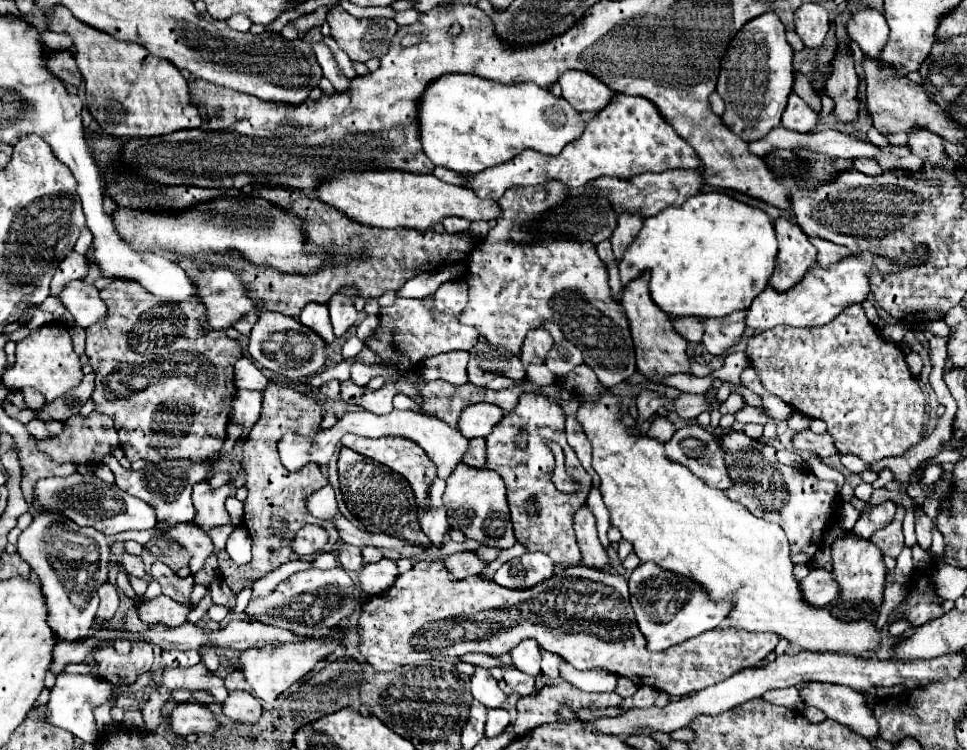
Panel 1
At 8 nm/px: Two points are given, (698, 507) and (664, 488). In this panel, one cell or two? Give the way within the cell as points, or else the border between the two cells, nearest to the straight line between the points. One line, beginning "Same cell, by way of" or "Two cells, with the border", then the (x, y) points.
Same cell, by way of (679, 501)

